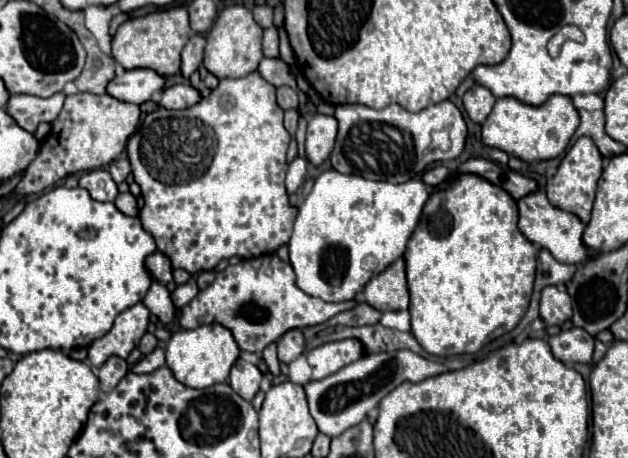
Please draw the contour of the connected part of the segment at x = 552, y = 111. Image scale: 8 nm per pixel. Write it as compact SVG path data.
M550 96L542 106L528 106L516 98L498 98L494 110L482 124L482 142L498 148L522 162L552 160L566 150L572 134L578 128L578 112L568 96Z

